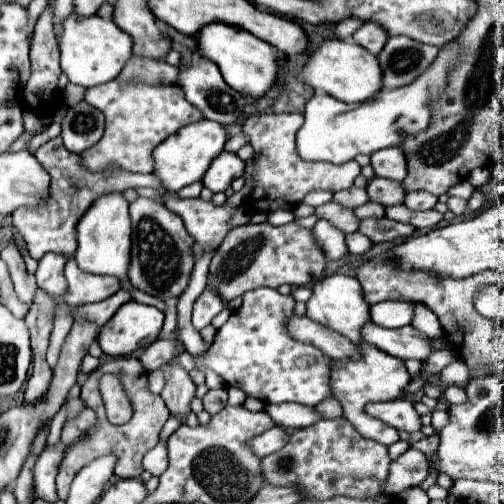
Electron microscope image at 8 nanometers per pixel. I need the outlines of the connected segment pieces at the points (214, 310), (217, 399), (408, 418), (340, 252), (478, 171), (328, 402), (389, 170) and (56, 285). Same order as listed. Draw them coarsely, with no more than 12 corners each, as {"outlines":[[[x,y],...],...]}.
{"outlines":[[[204,291],[192,311],[192,327],[202,331],[224,309],[214,291]],[[226,389],[208,391],[202,399],[210,415],[224,409]],[[406,399],[368,403],[370,417],[398,431],[422,429],[414,403]],[[322,219],[312,235],[328,261],[348,253],[344,237]],[[478,167],[468,175],[474,187],[490,180],[489,169]],[[324,399],[314,407],[322,419],[342,417],[342,405],[334,399]],[[402,147],[372,155],[378,177],[402,181],[408,173]],[[48,253],[38,261],[36,283],[54,297],[66,291],[70,257]]]}

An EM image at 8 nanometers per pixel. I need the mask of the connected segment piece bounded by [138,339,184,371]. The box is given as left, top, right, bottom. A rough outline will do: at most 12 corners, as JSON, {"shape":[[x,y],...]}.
{"shape":[[158,339],[138,359],[146,371],[160,369],[184,351],[176,341]]}

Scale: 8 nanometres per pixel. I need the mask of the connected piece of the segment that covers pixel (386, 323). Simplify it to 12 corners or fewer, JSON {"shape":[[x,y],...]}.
{"shape":[[380,301],[370,319],[388,329],[410,325],[412,303]]}

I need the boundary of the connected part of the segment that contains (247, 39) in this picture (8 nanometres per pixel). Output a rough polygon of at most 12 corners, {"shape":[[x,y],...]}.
{"shape":[[212,23],[200,55],[238,93],[260,99],[278,77],[278,53],[250,31]]}

